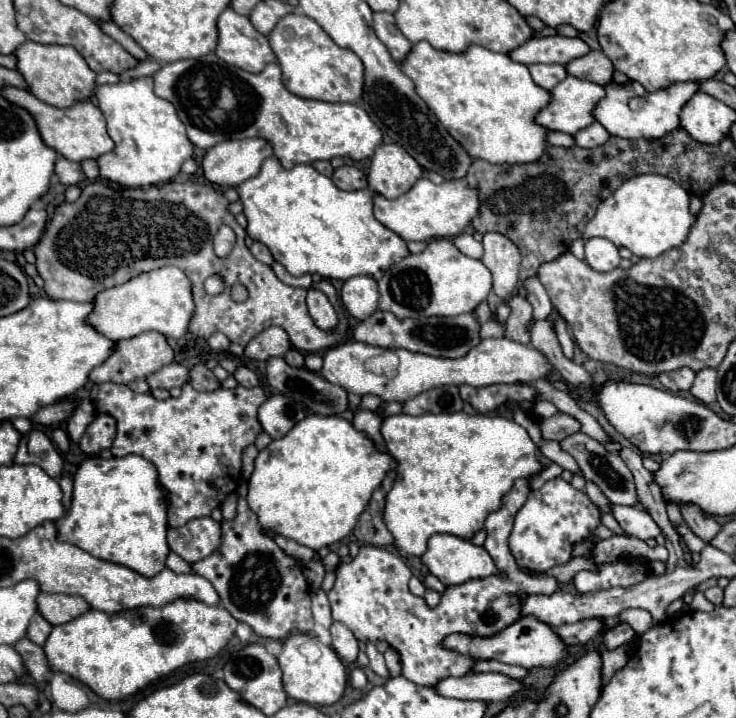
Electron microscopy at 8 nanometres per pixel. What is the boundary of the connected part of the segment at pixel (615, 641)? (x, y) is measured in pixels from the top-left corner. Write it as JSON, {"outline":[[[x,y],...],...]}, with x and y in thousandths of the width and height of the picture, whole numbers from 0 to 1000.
{"outline":[[[841,868],[819,882],[819,896],[825,904],[838,904],[846,896],[855,896],[860,890],[863,890],[863,879],[852,868]]]}

